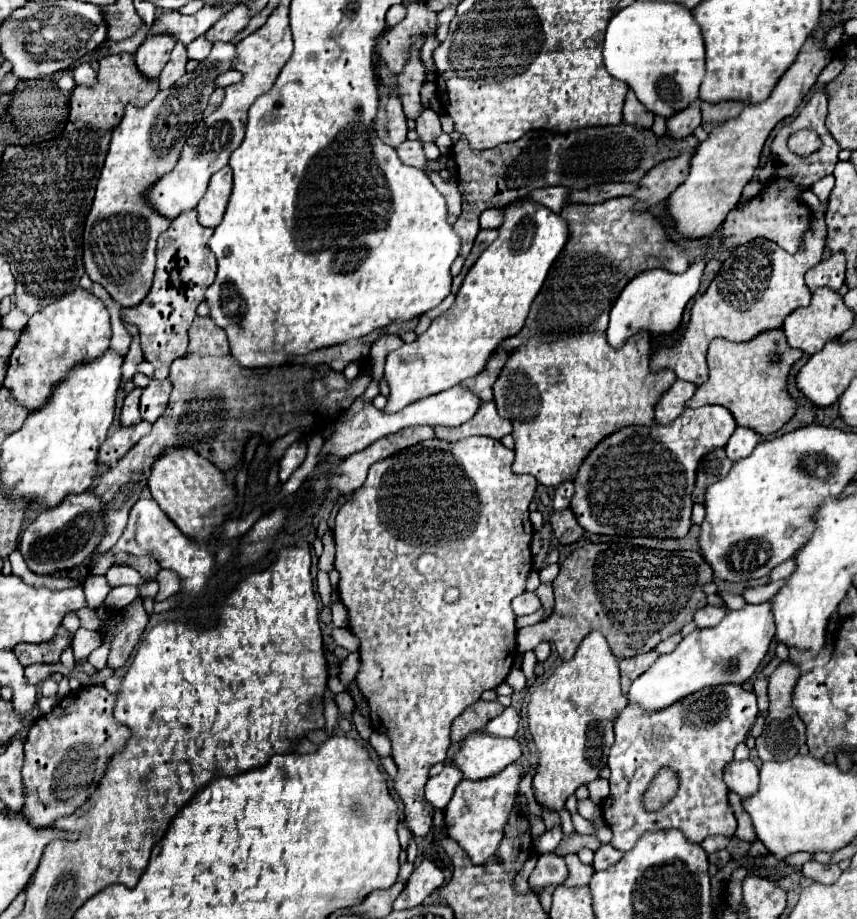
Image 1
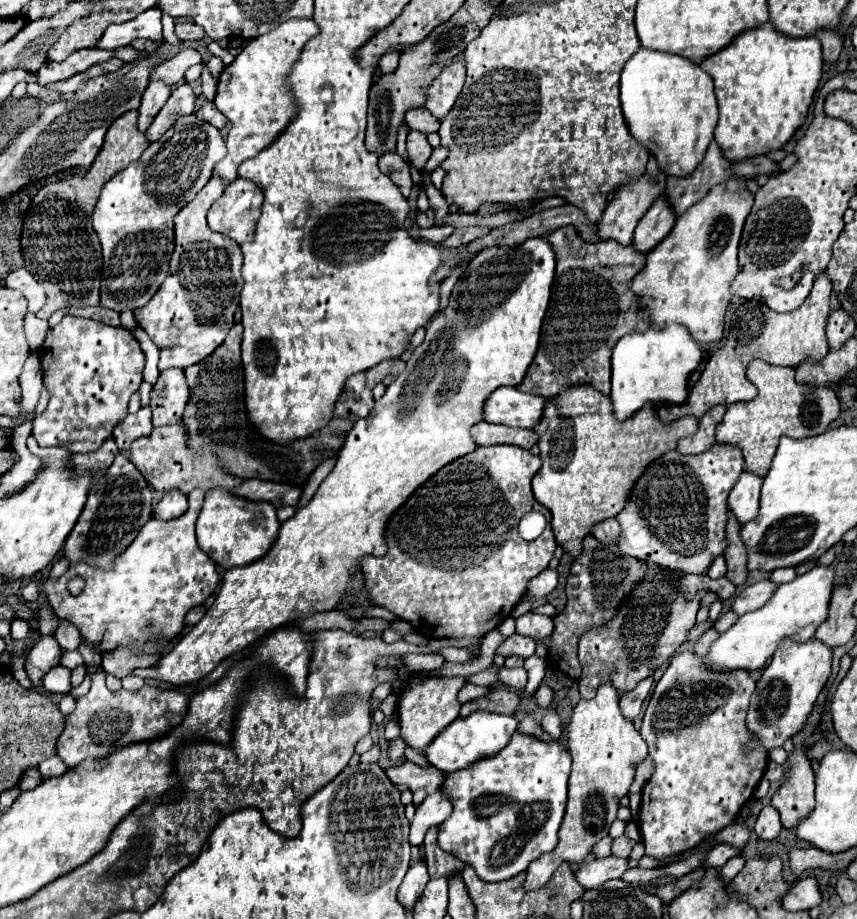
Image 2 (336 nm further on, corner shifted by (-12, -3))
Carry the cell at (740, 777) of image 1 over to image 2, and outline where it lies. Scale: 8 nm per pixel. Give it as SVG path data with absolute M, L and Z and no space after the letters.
M764 805L762 811L760 811L760 815L758 815L758 819L756 819L756 827L754 827L756 835L760 839L770 841L770 839L778 837L780 829L782 829L782 823L780 823L778 811L772 805Z

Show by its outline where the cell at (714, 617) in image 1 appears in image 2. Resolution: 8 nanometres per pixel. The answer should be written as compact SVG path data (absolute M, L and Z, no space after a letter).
M768 579L758 581L754 585L748 585L740 595L736 595L732 611L736 615L744 615L744 613L760 609L770 599L770 595L774 593L774 589L776 589L776 583L772 583Z

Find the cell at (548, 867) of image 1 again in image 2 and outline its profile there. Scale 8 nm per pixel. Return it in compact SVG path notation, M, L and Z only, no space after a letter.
M610 855L606 859L584 861L574 875L576 875L576 881L584 889L596 889L596 887L600 887L602 883L606 883L610 879L622 877L622 873L626 869L628 869L628 859L620 859L620 857Z

